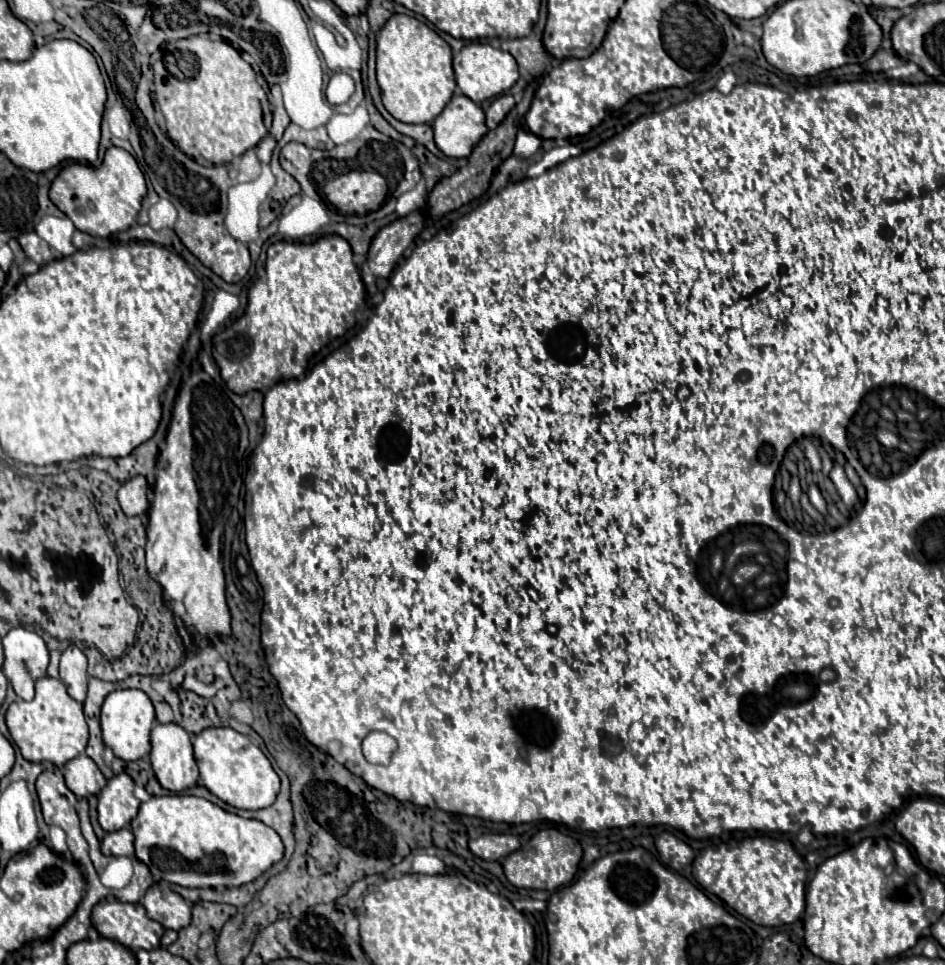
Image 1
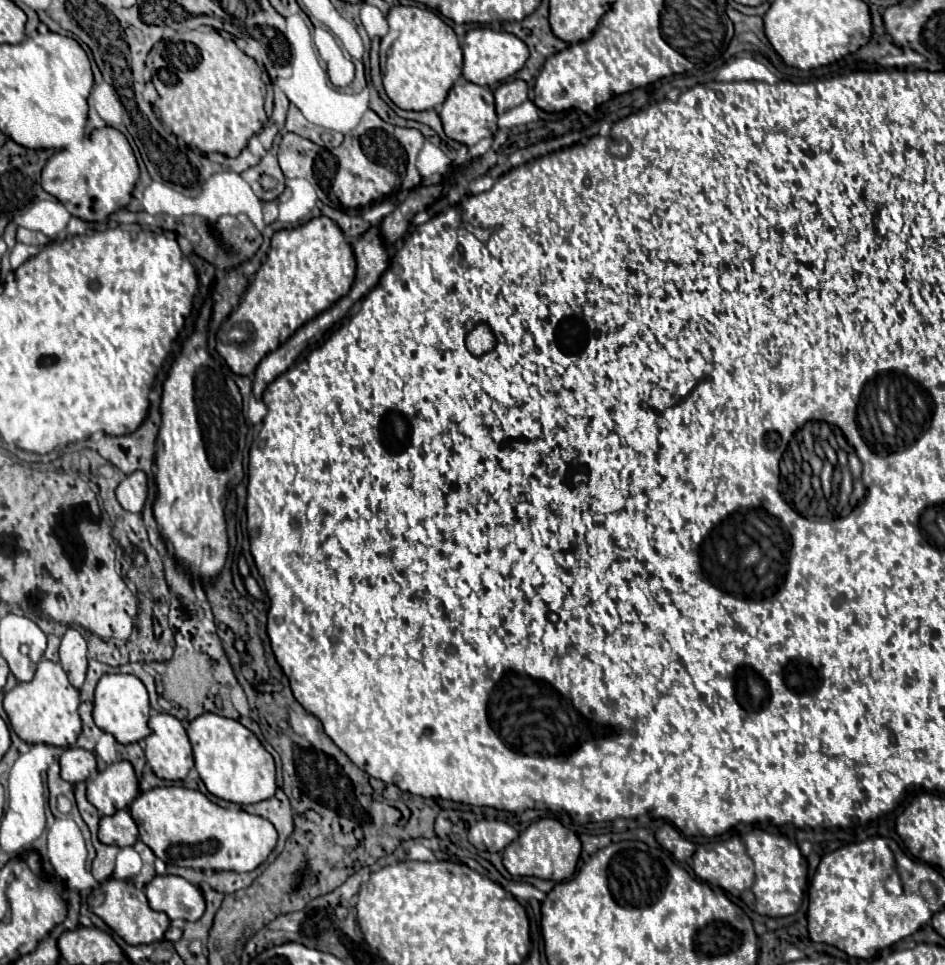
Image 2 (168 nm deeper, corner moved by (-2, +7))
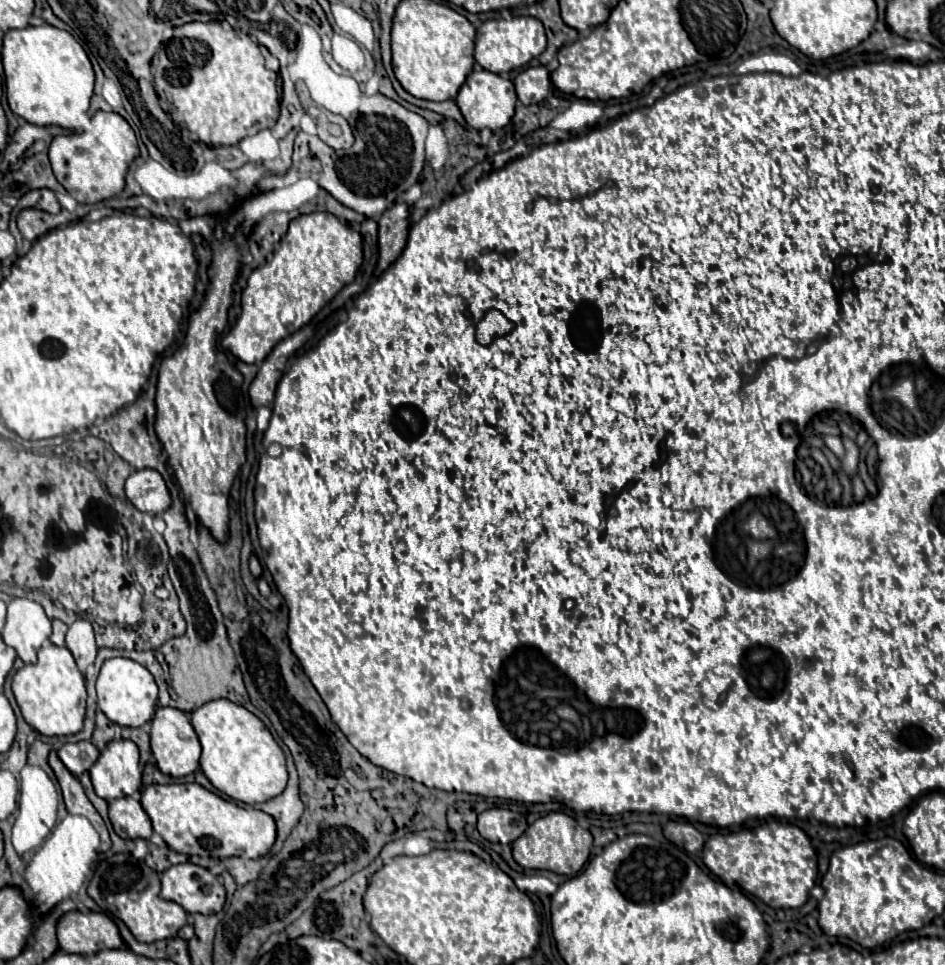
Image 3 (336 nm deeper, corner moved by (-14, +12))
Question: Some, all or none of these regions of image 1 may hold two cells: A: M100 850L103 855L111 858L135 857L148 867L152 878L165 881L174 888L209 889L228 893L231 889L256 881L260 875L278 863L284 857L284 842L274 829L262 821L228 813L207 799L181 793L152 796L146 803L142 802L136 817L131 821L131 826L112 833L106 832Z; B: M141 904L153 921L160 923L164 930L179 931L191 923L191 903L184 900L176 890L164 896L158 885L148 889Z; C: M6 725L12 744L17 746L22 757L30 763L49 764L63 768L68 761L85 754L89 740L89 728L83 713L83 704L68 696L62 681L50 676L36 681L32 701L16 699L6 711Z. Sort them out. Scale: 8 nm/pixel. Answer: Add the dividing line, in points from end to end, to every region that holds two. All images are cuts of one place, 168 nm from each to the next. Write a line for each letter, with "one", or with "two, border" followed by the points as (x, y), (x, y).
A: two, border (130, 827), (134, 838), (134, 856)
B: one
C: one

